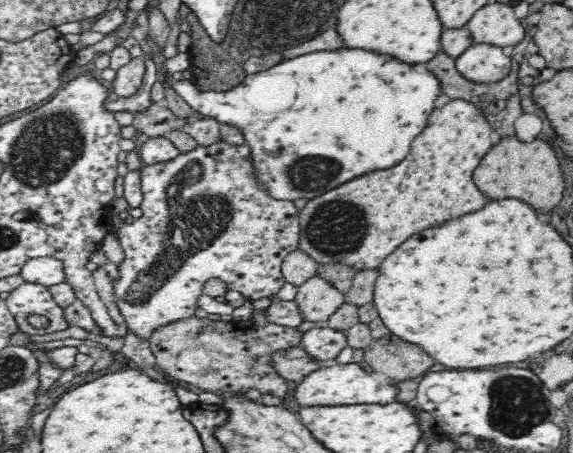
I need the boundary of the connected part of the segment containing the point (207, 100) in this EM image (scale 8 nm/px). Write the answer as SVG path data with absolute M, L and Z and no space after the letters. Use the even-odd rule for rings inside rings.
M342 47L338 51L318 51L318 53L310 53L310 55L299 55L294 59L288 59L284 63L277 63L274 67L266 71L259 71L255 74L244 76L242 83L236 87L226 91L210 91L210 93L202 93L202 90L192 80L176 80L172 76L176 72L182 72L188 69L192 64L190 53L178 53L177 55L166 58L158 70L158 81L164 85L168 84L174 92L182 96L182 99L193 109L198 111L205 117L215 119L221 124L230 124L236 127L244 137L244 144L250 148L252 152L252 176L254 180L264 188L266 194L270 194L272 198L277 200L298 201L298 199L311 200L319 195L324 195L324 192L332 191L334 187L340 187L342 183L356 179L360 175L366 175L368 171L376 171L376 169L390 169L392 165L400 163L408 151L410 151L410 143L416 135L422 133L422 129L426 127L426 121L432 113L434 101L438 99L440 94L440 84L438 78L430 72L430 70L420 73L416 71L414 66L394 60L392 56L384 56L376 54L376 52L366 51L362 48L346 48Z

